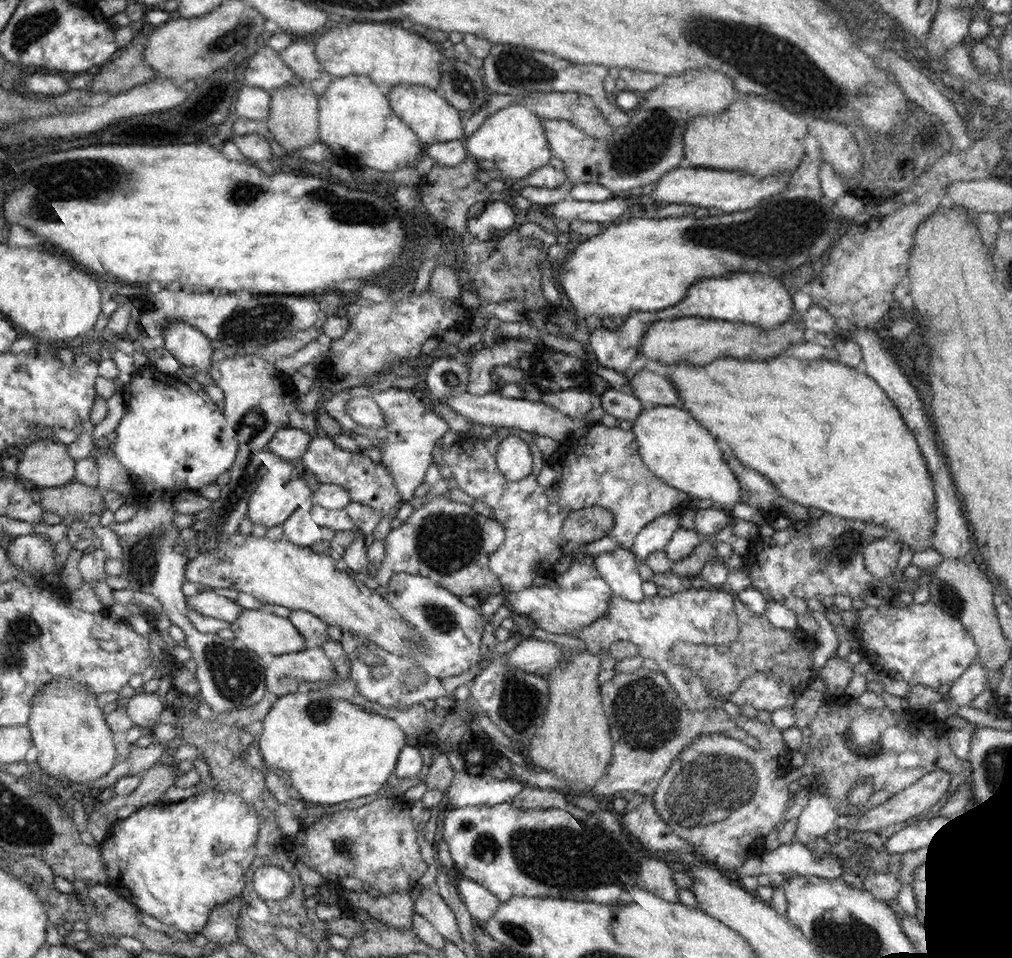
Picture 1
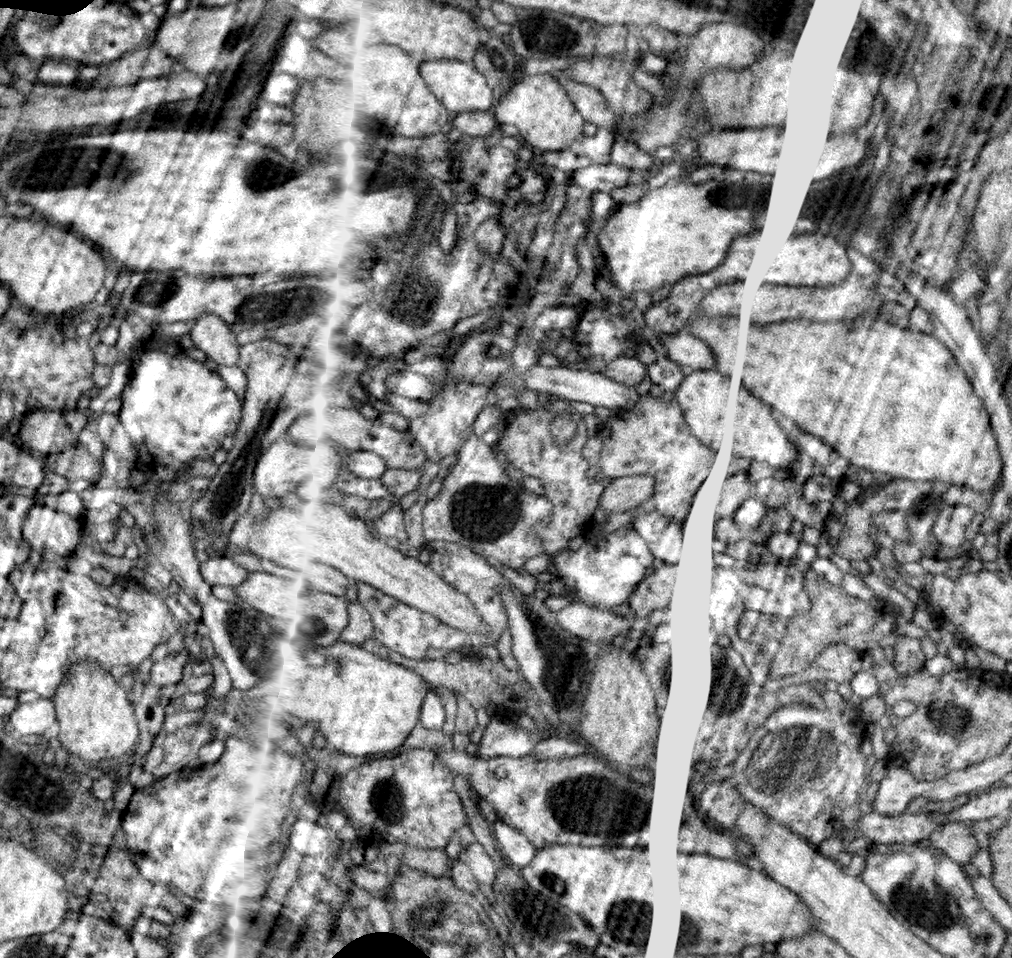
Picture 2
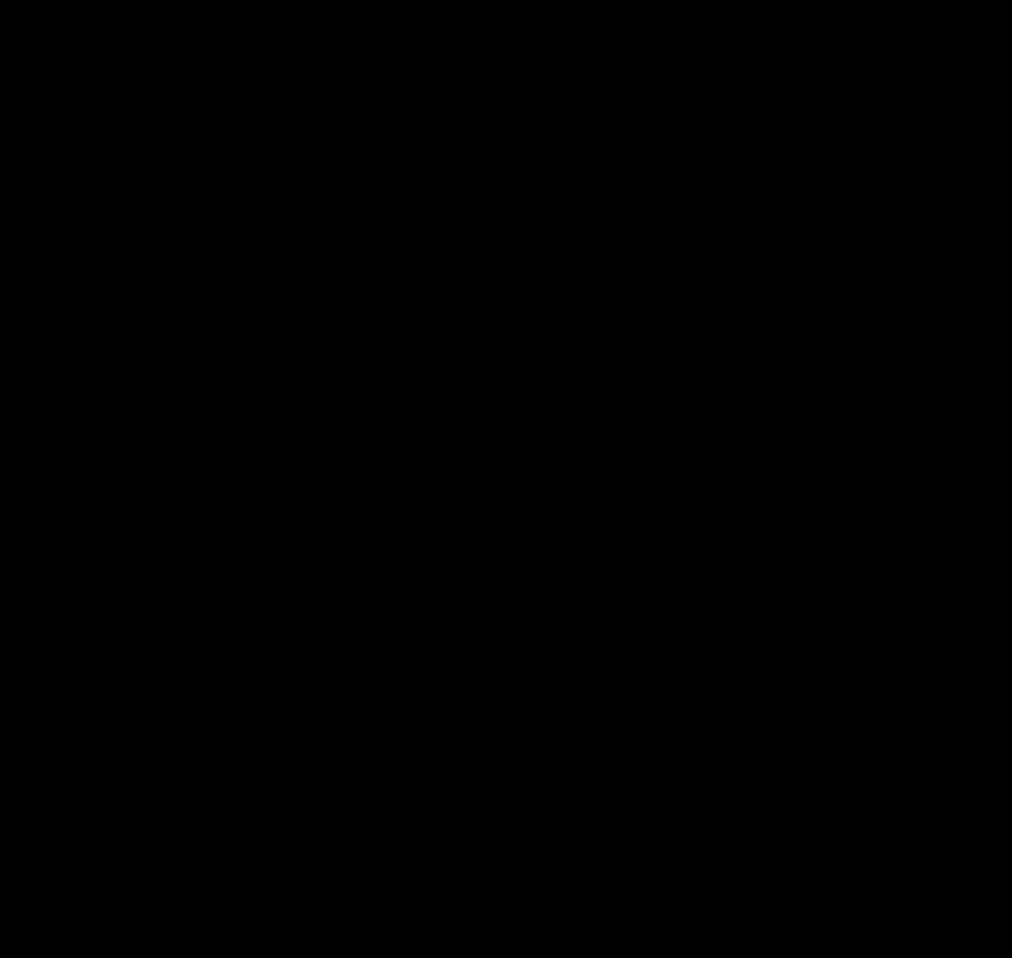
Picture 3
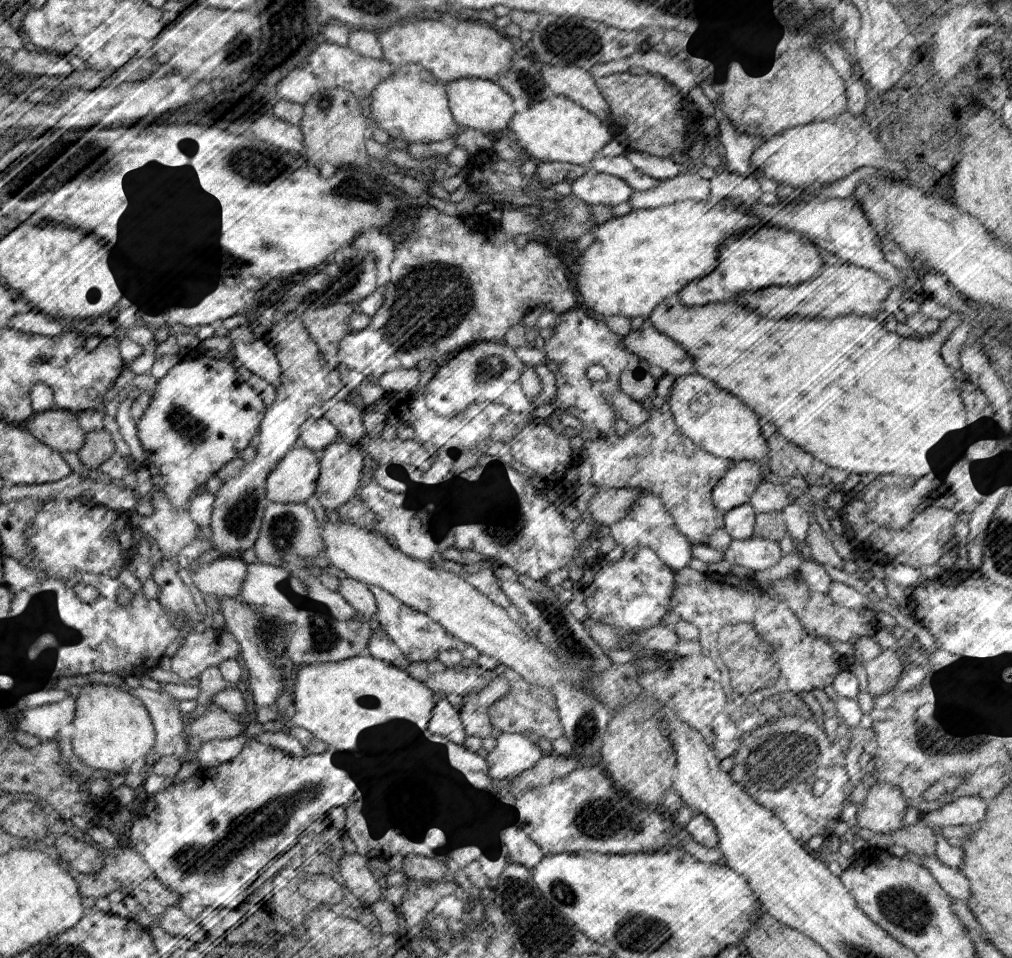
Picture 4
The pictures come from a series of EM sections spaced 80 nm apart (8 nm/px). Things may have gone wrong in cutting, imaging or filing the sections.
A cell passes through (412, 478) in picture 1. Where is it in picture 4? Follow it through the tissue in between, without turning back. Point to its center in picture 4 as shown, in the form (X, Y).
(461, 434)

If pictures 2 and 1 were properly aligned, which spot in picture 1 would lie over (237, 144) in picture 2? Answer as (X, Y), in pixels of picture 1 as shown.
(210, 159)

